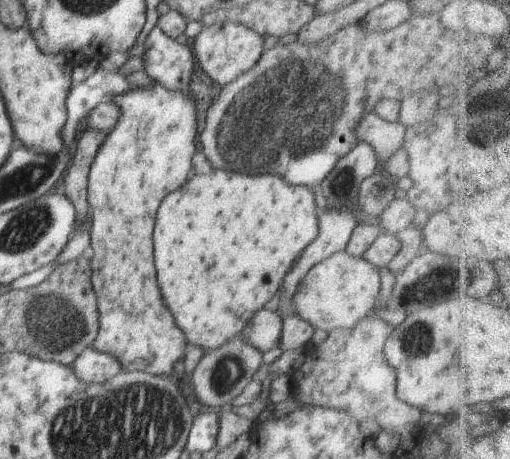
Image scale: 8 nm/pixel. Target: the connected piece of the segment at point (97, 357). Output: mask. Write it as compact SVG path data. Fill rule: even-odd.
M86 347L71 365L75 375L84 382L106 382L121 371L119 361L111 354Z

